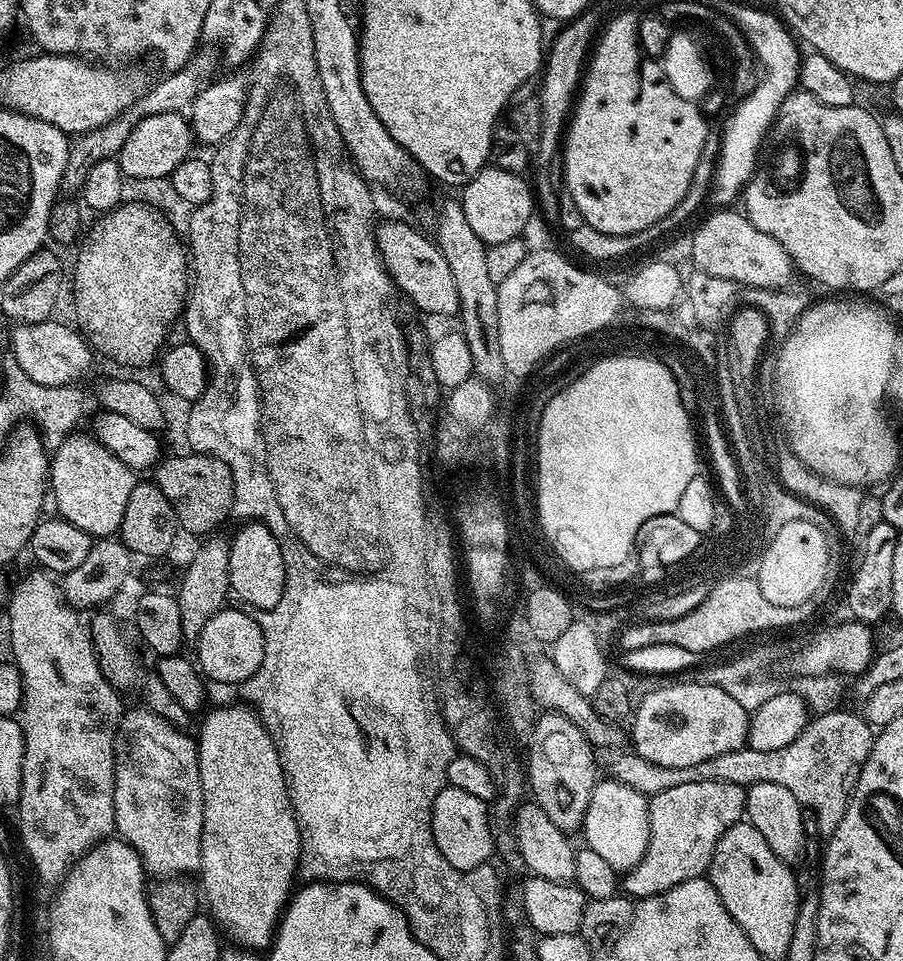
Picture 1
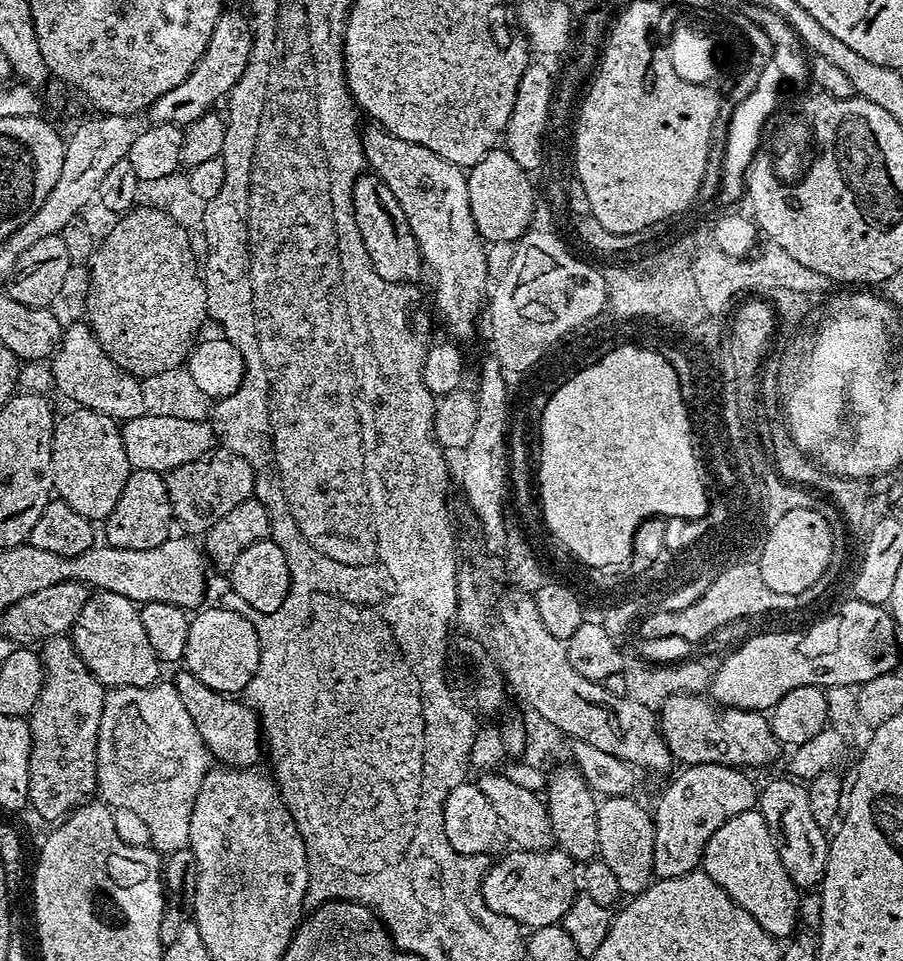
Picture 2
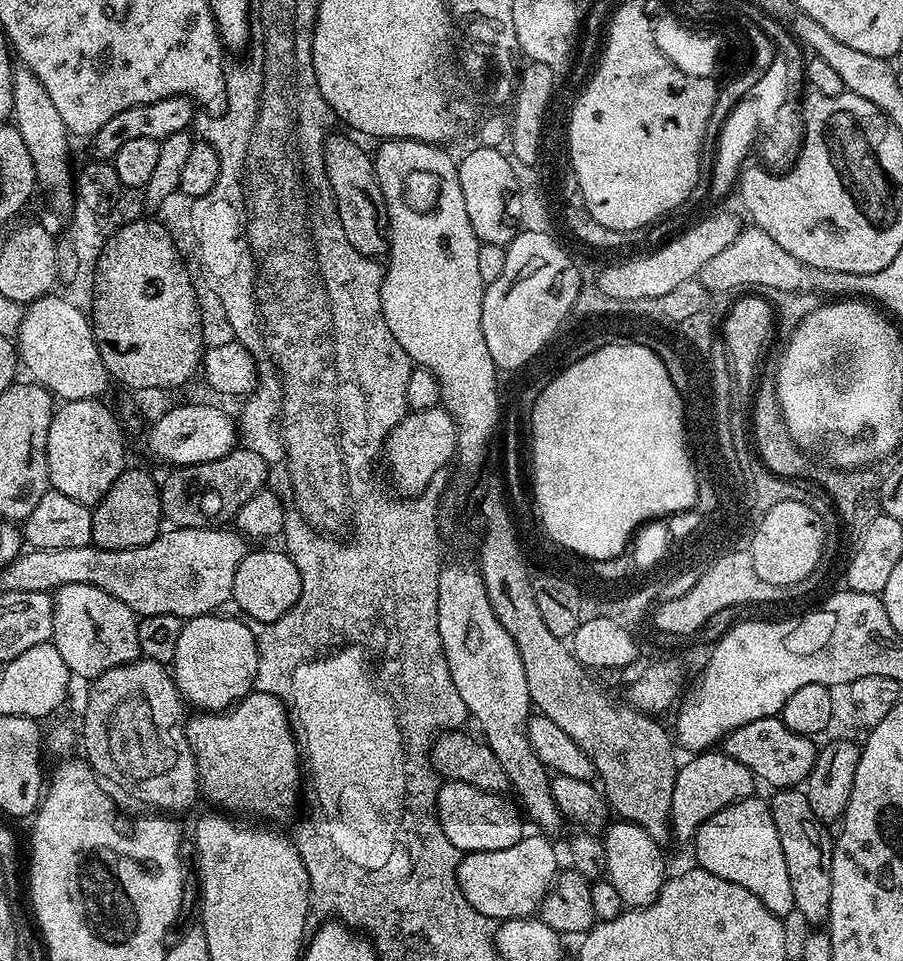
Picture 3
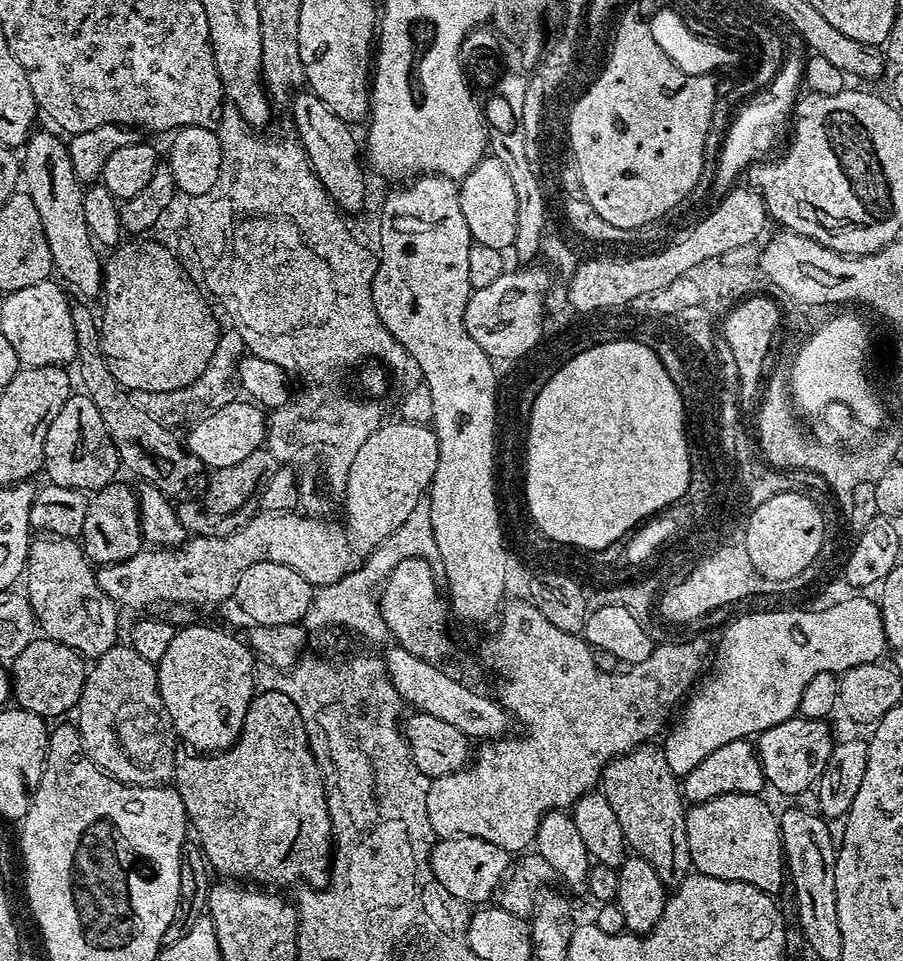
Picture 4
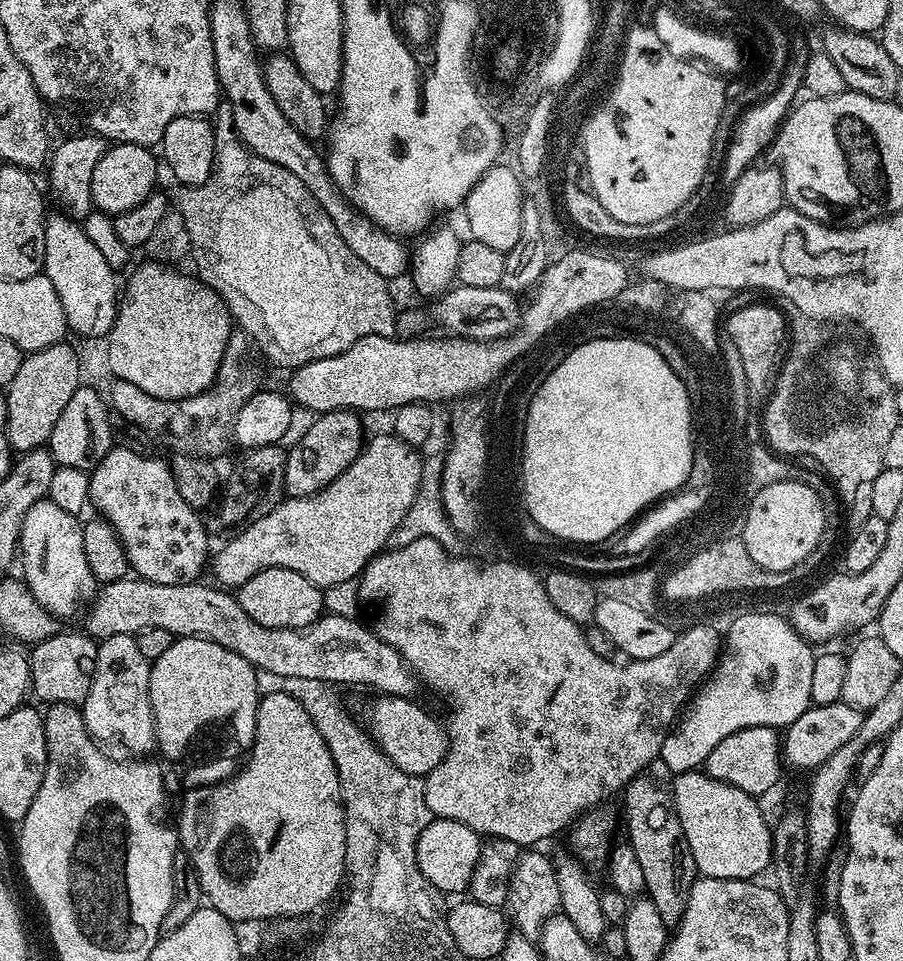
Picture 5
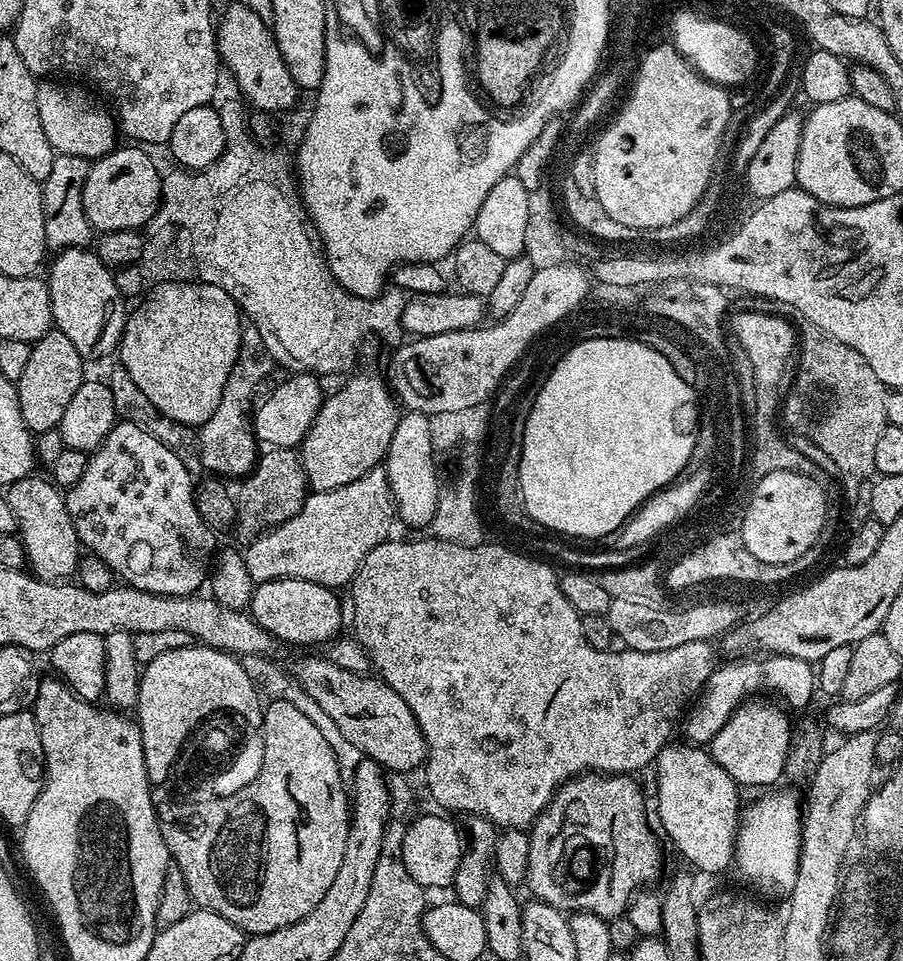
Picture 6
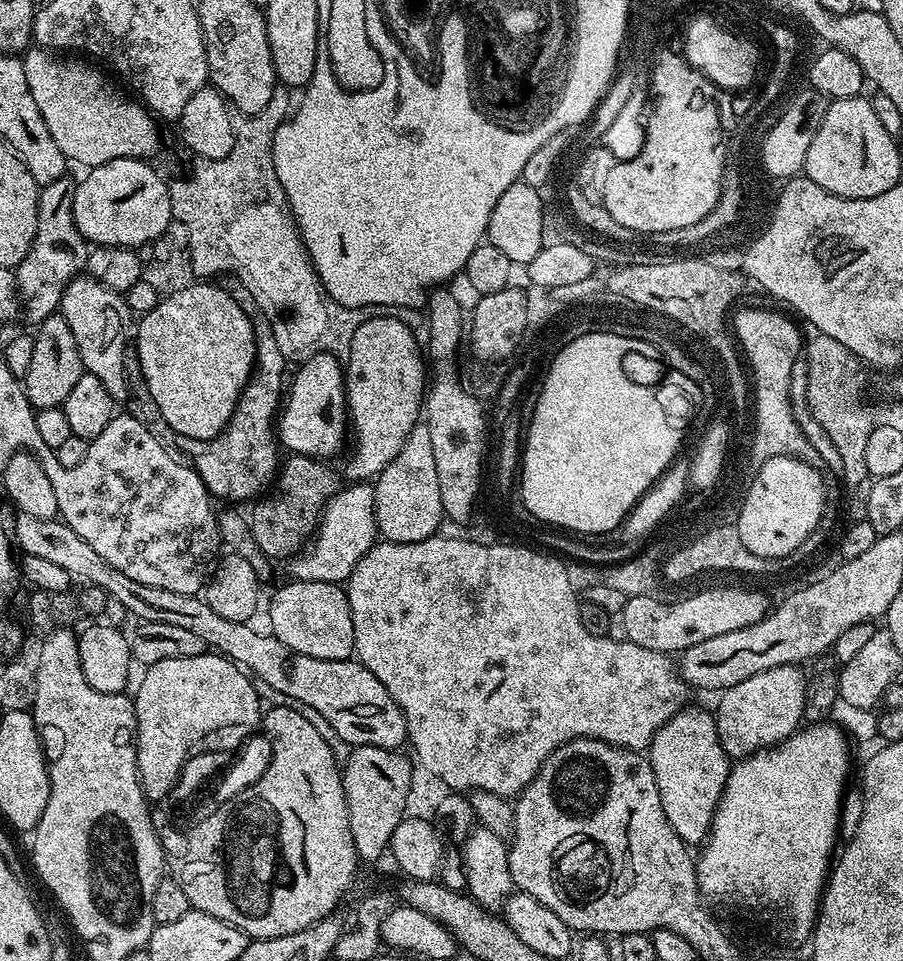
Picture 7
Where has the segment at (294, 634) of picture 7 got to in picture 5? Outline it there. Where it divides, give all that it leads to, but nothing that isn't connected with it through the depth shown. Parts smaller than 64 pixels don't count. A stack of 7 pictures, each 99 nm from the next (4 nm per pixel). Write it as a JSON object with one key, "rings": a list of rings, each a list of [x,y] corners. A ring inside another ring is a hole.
{"rings":[[[281,568],[254,574],[235,593],[236,601],[240,603],[242,610],[246,610],[246,614],[250,614],[250,618],[254,618],[254,622],[262,622],[262,626],[271,628],[310,626],[325,611],[324,596],[322,589],[314,582],[302,578],[302,574],[294,574],[294,570]]]}

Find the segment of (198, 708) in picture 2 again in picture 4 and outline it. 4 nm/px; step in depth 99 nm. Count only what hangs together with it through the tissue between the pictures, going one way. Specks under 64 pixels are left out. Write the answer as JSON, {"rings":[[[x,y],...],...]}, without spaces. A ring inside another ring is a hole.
{"rings":[[[271,690],[272,692],[257,691],[253,695],[250,706],[246,710],[244,725],[240,731],[240,736],[223,752],[211,754],[188,754],[181,755],[176,761],[176,775],[174,777],[174,787],[176,793],[182,798],[186,806],[186,814],[190,821],[191,831],[198,841],[200,851],[204,853],[208,867],[217,877],[227,878],[232,882],[251,882],[256,886],[276,886],[272,884],[300,884],[304,883],[309,889],[324,888],[328,884],[332,859],[334,857],[334,841],[332,839],[332,823],[328,813],[328,799],[324,793],[324,776],[320,772],[320,767],[314,754],[312,746],[308,741],[306,726],[302,722],[302,714],[298,714],[298,706],[285,692]]]}

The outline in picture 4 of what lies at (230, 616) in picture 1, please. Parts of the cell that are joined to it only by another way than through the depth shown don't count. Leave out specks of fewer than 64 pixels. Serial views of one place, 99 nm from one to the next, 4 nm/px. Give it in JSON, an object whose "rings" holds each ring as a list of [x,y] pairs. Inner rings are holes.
{"rings":[[[199,622],[177,627],[166,655],[156,665],[156,677],[162,702],[172,719],[172,728],[183,743],[185,740],[192,747],[189,749],[200,754],[223,752],[240,736],[246,710],[258,688],[255,663],[257,664],[257,661],[254,659],[252,649],[241,637],[239,640],[238,637],[231,636],[220,628],[211,628],[210,625]]]}

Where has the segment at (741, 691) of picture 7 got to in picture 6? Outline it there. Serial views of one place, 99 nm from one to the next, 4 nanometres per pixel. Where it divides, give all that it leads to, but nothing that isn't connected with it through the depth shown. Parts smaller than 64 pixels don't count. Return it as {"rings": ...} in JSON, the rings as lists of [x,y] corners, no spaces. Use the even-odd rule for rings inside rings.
{"rings":[[[749,698],[743,704],[739,704],[730,714],[726,724],[722,726],[722,730],[718,730],[718,734],[714,734],[710,745],[712,757],[716,759],[718,766],[722,766],[722,770],[726,770],[726,774],[730,774],[730,778],[734,778],[737,786],[743,786],[745,789],[747,789],[746,787],[765,787],[764,789],[767,789],[772,786],[767,786],[767,784],[774,783],[776,779],[780,780],[784,775],[787,747],[790,746],[794,724],[792,720],[788,721],[787,714],[789,715],[789,713],[779,703],[776,705],[771,702],[776,703],[768,698]]]}

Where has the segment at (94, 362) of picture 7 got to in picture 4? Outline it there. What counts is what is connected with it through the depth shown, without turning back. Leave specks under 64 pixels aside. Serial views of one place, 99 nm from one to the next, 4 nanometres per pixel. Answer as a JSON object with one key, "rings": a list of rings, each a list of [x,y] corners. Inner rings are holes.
{"rings":[[[33,131],[27,144],[23,145],[22,184],[28,196],[34,198],[38,218],[42,218],[42,230],[46,234],[46,246],[50,246],[55,275],[73,293],[76,291],[77,297],[99,297],[104,282],[102,256],[100,260],[101,253],[86,226],[86,214],[82,214],[84,188],[74,174],[67,143],[55,131],[52,132]]]}

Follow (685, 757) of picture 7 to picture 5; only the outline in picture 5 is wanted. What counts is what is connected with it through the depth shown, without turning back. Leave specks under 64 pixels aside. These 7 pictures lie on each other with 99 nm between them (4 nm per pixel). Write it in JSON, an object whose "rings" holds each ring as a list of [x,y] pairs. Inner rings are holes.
{"rings":[[[703,770],[682,772],[675,777],[670,787],[672,807],[684,831],[684,840],[688,843],[690,854],[696,863],[700,876],[710,878],[734,878],[735,880],[756,880],[759,872],[768,872],[772,863],[772,831],[770,824],[764,821],[760,813],[757,797],[746,794],[726,782],[710,778]]]}

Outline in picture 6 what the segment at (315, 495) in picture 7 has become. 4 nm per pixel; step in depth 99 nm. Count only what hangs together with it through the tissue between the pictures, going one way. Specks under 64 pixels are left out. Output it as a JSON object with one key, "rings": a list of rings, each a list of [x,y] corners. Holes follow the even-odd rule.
{"rings":[[[268,448],[259,453],[256,466],[239,481],[240,489],[235,489],[237,525],[249,528],[252,534],[267,532],[282,522],[294,518],[302,510],[304,500],[310,494],[304,479],[300,454],[296,448]]]}

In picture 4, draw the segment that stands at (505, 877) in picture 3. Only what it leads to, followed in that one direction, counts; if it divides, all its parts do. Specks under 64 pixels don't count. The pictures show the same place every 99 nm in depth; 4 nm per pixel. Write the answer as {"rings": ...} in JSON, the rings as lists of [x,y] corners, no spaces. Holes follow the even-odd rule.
{"rings":[[[450,836],[437,839],[433,843],[430,866],[434,878],[438,878],[444,889],[454,894],[454,898],[469,906],[484,906],[495,897],[500,881],[509,875],[510,853],[482,838]]]}

